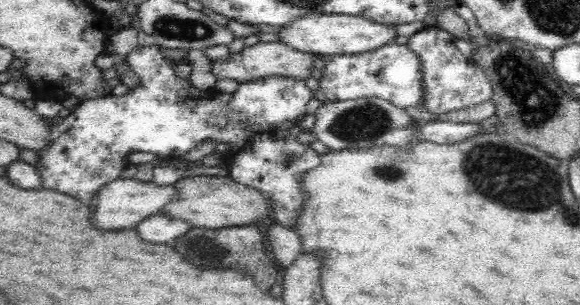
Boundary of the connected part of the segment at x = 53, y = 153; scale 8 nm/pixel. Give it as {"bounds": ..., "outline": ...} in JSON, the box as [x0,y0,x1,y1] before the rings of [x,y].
{"bounds":[33,47,320,227],"outline":[[[136,47],[133,51],[128,53],[126,59],[130,68],[136,75],[138,79],[142,79],[142,87],[134,87],[132,93],[128,95],[121,96],[109,96],[102,98],[95,98],[90,100],[83,100],[78,102],[77,106],[73,110],[70,110],[68,115],[63,117],[60,121],[54,124],[48,124],[47,132],[47,144],[37,151],[36,165],[33,165],[36,174],[38,174],[40,185],[38,189],[49,189],[54,190],[58,193],[64,193],[70,197],[76,197],[78,201],[86,201],[85,205],[90,205],[91,199],[94,194],[97,193],[103,185],[110,183],[111,181],[116,181],[122,175],[122,171],[129,165],[130,161],[128,157],[132,153],[156,153],[160,155],[160,158],[165,157],[178,157],[187,151],[190,151],[196,144],[200,144],[202,140],[214,139],[221,141],[226,141],[232,145],[232,151],[234,151],[234,178],[236,183],[247,185],[252,189],[258,190],[260,193],[264,193],[265,198],[269,201],[269,208],[273,209],[273,219],[274,222],[278,222],[286,227],[291,227],[293,221],[297,219],[297,215],[301,212],[301,205],[304,204],[305,194],[304,190],[301,189],[301,177],[302,173],[308,173],[310,169],[318,167],[318,162],[320,161],[319,155],[310,149],[309,145],[296,143],[295,139],[274,139],[274,125],[282,123],[282,121],[294,121],[296,117],[306,114],[306,106],[309,101],[313,99],[313,91],[310,90],[304,83],[304,78],[293,78],[293,77],[263,77],[256,81],[250,81],[240,84],[240,89],[236,89],[234,95],[212,95],[208,91],[198,91],[194,87],[190,87],[190,81],[185,79],[180,79],[177,77],[178,71],[176,71],[176,66],[168,67],[168,61],[162,59],[162,55],[158,53],[156,47]]]}

